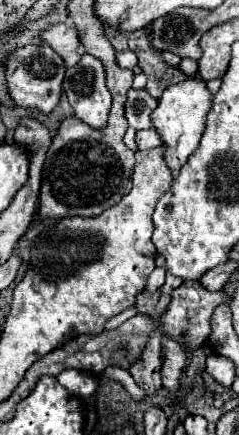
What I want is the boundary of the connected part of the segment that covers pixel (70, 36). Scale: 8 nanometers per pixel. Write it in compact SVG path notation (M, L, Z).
M55 24L47 30L43 30L41 38L43 38L43 42L47 42L47 46L51 46L65 60L67 66L79 64L79 60L85 52L81 46L81 40L77 38L77 32L73 28L67 28L65 24Z

